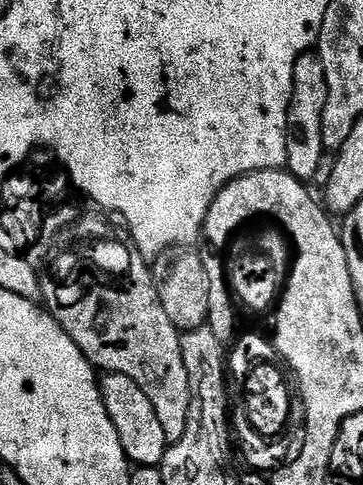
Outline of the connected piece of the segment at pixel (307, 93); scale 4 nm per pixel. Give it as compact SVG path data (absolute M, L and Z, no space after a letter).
M317 53L301 54L294 65L292 100L286 121L286 164L285 169L299 180L313 180L324 153L322 145L322 125L324 108L328 104L328 80L324 76L324 64Z

